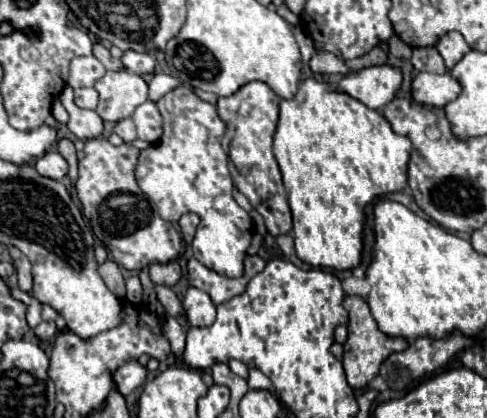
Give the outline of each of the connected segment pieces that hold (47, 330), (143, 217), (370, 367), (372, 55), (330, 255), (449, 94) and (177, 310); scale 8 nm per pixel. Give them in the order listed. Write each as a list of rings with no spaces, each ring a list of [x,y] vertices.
[[[40,322],[36,328],[34,328],[34,334],[36,338],[40,340],[50,340],[56,336],[56,324],[54,322]]]
[[[106,138],[88,140],[84,146],[84,158],[80,160],[78,180],[76,180],[76,196],[82,204],[84,216],[90,220],[94,236],[108,248],[110,258],[126,270],[142,270],[144,266],[154,264],[154,262],[166,264],[166,262],[176,260],[178,254],[182,252],[182,236],[178,234],[178,230],[174,230],[170,222],[164,222],[158,214],[150,210],[146,196],[136,184],[134,170],[138,164],[138,156],[140,156],[140,150],[132,144],[114,146]]]
[[[346,296],[344,298],[344,308],[348,312],[348,340],[344,342],[344,354],[342,354],[342,366],[346,372],[346,380],[348,386],[352,386],[352,390],[364,388],[372,378],[376,378],[380,364],[394,352],[402,352],[408,344],[404,338],[390,338],[386,334],[382,334],[376,326],[376,320],[370,314],[368,304],[360,298],[360,296]]]
[[[374,48],[372,52],[368,52],[368,54],[362,56],[362,58],[348,60],[346,66],[348,66],[350,70],[362,70],[362,68],[368,68],[368,66],[382,66],[382,64],[386,64],[386,60],[388,60],[386,52],[384,52],[382,48]]]
[[[306,78],[300,88],[298,94],[292,100],[280,100],[280,120],[278,120],[278,128],[274,134],[274,156],[282,170],[284,176],[284,187],[288,190],[288,202],[290,202],[290,210],[292,210],[292,218],[294,218],[294,246],[296,246],[296,254],[302,262],[310,264],[310,266],[322,266],[322,268],[332,268],[332,270],[352,270],[356,266],[360,266],[362,260],[362,238],[364,238],[364,210],[366,206],[382,196],[382,194],[392,194],[392,192],[400,192],[406,188],[408,184],[408,158],[410,158],[410,150],[412,150],[412,142],[406,136],[394,134],[390,124],[386,122],[386,118],[376,112],[366,108],[362,102],[350,98],[348,94],[340,94],[330,90],[324,82],[318,82],[316,78]]]
[[[420,72],[412,82],[412,98],[420,104],[438,106],[438,108],[456,100],[460,90],[462,88],[458,80],[452,78],[450,72],[444,72],[444,74]]]
[[[154,286],[154,288],[156,288],[156,296],[158,296],[158,300],[164,306],[164,310],[166,310],[168,316],[176,318],[178,314],[184,314],[182,306],[180,306],[180,300],[176,298],[176,294],[168,286]]]

